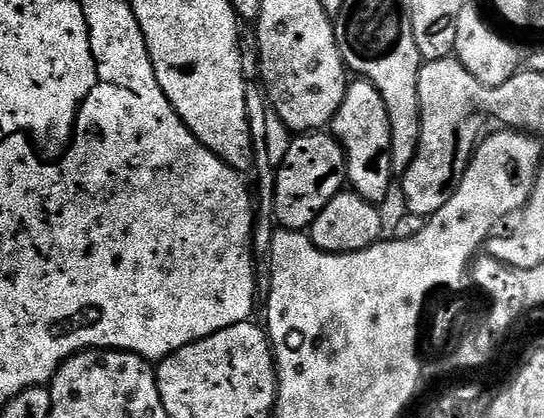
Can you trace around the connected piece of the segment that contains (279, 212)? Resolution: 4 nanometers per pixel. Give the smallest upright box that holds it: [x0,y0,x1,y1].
[273,132,346,230]

